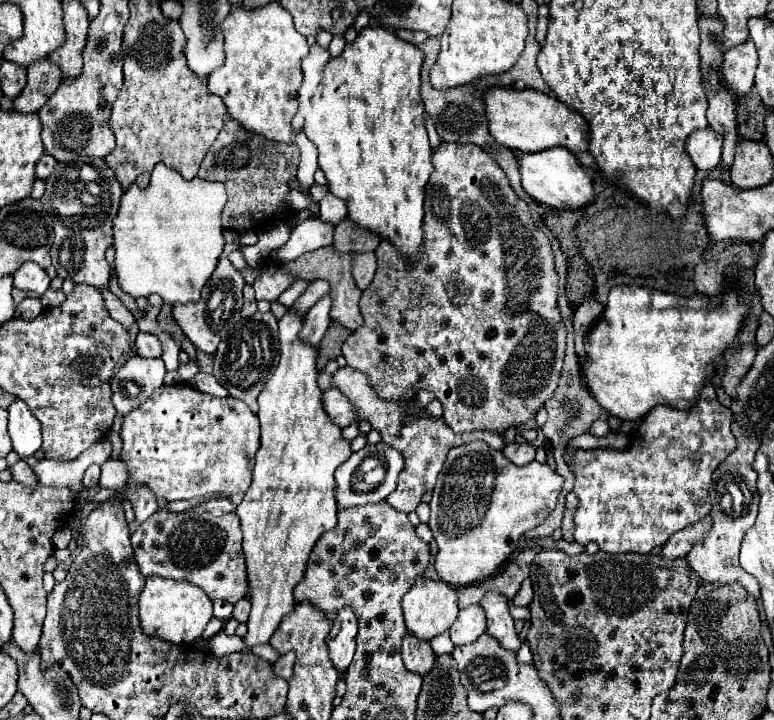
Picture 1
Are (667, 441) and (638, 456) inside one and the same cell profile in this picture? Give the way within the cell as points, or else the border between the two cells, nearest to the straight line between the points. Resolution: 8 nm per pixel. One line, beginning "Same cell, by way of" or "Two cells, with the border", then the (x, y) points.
Same cell, by way of (652, 449)

